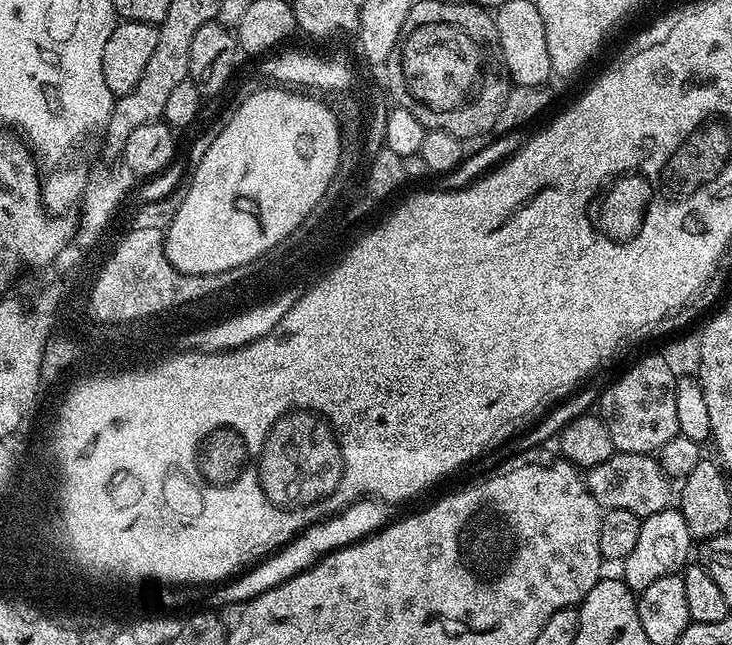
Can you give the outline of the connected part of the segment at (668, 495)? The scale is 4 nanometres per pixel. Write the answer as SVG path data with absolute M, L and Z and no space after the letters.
M615 451L606 462L587 469L586 479L590 494L594 494L604 510L630 510L630 514L643 518L658 514L658 510L666 510L674 500L673 481L662 470L659 459L647 452L630 454Z

